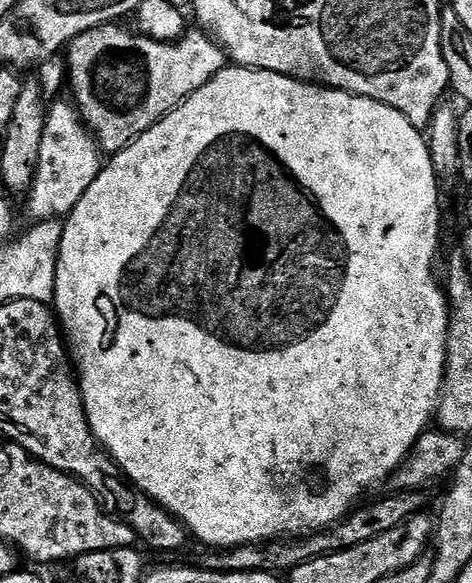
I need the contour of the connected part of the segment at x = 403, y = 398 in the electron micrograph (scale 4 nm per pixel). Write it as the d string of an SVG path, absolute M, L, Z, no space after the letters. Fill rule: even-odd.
M227 66L217 72L207 84L200 86L200 90L193 92L183 104L173 108L164 119L157 120L143 136L135 138L129 148L113 153L109 160L110 165L107 168L105 165L99 171L92 186L88 186L84 198L80 198L78 205L65 217L52 301L53 311L76 369L86 417L99 445L118 465L123 477L141 495L150 497L155 504L177 516L186 525L191 537L199 536L206 544L219 544L217 547L222 550L229 550L240 544L270 542L275 538L298 538L340 523L344 517L350 515L369 488L384 483L389 476L391 479L401 468L403 460L414 449L415 442L431 427L438 410L438 399L442 396L442 385L446 383L446 335L450 317L446 293L439 281L438 284L434 281L434 259L438 256L440 185L434 175L427 137L419 129L412 127L408 118L400 114L400 110L392 110L392 106L384 106L380 102L354 96L350 92L339 92L337 88L324 88L304 80L293 80L291 76L281 76L268 70Z

